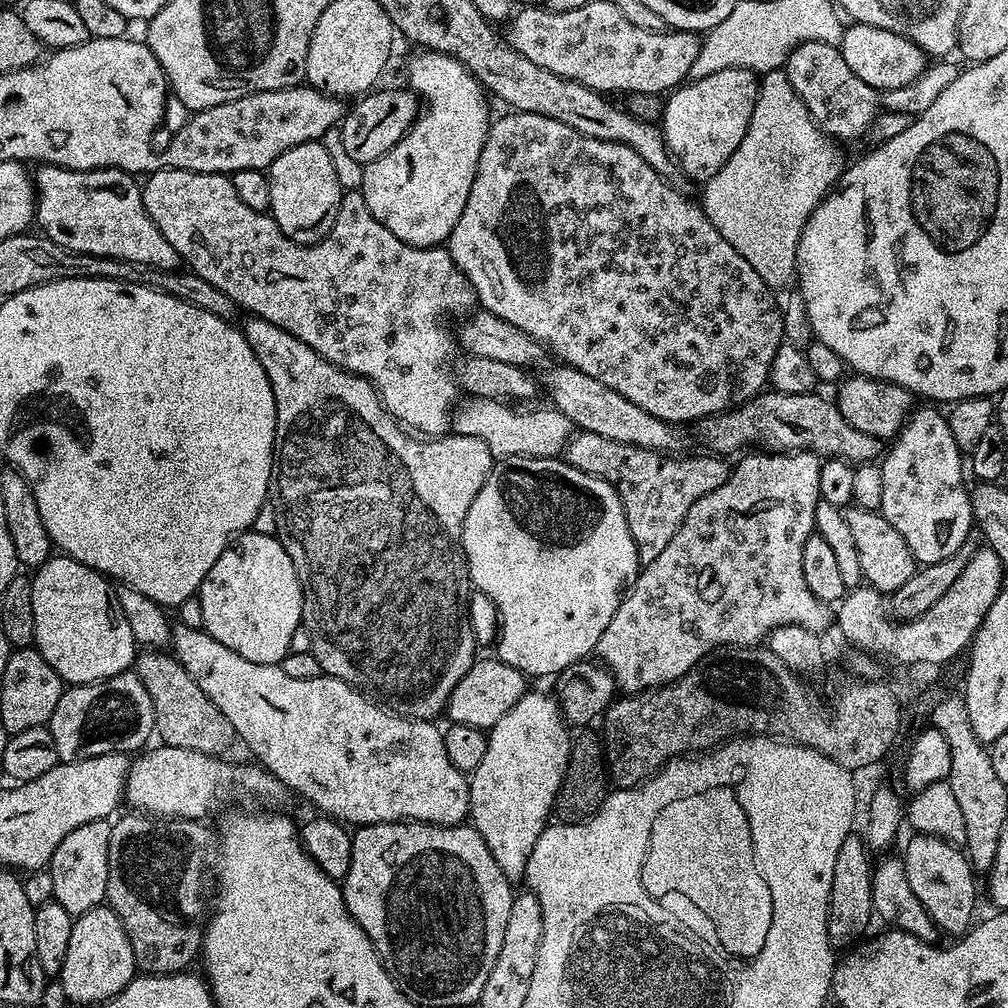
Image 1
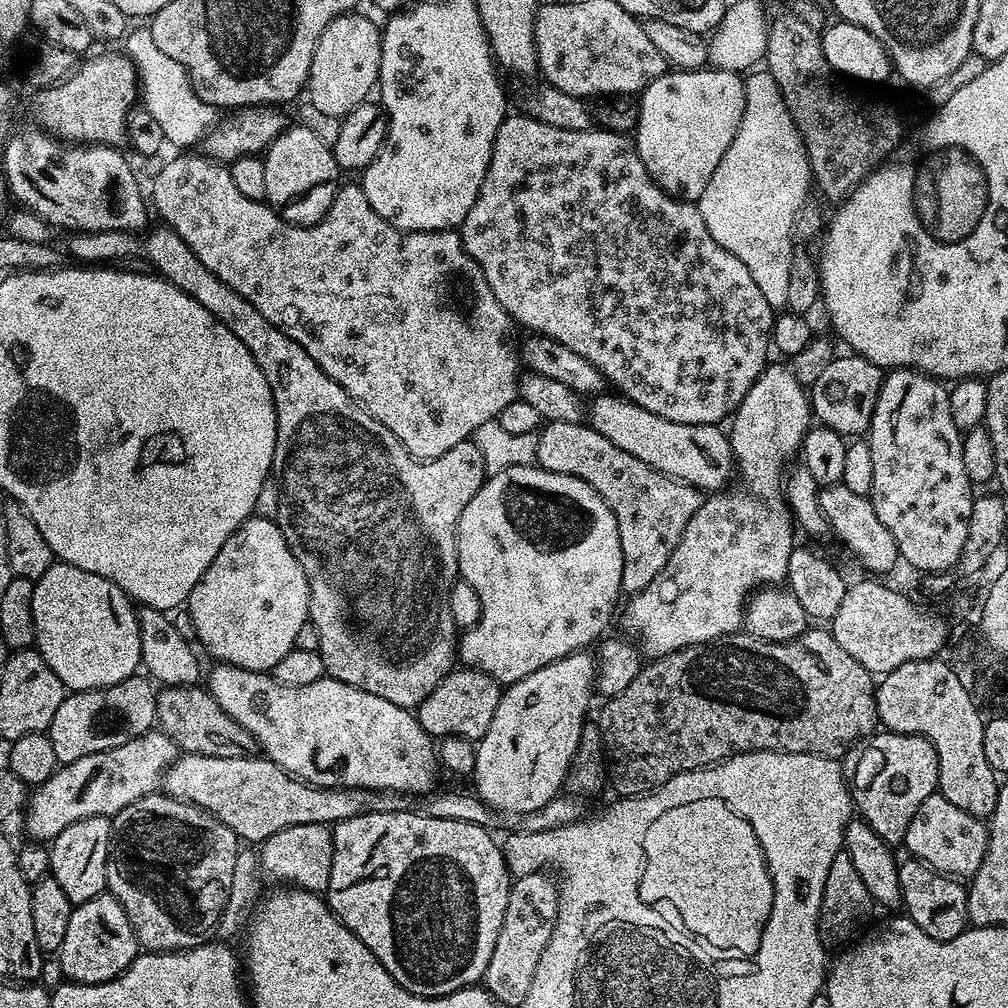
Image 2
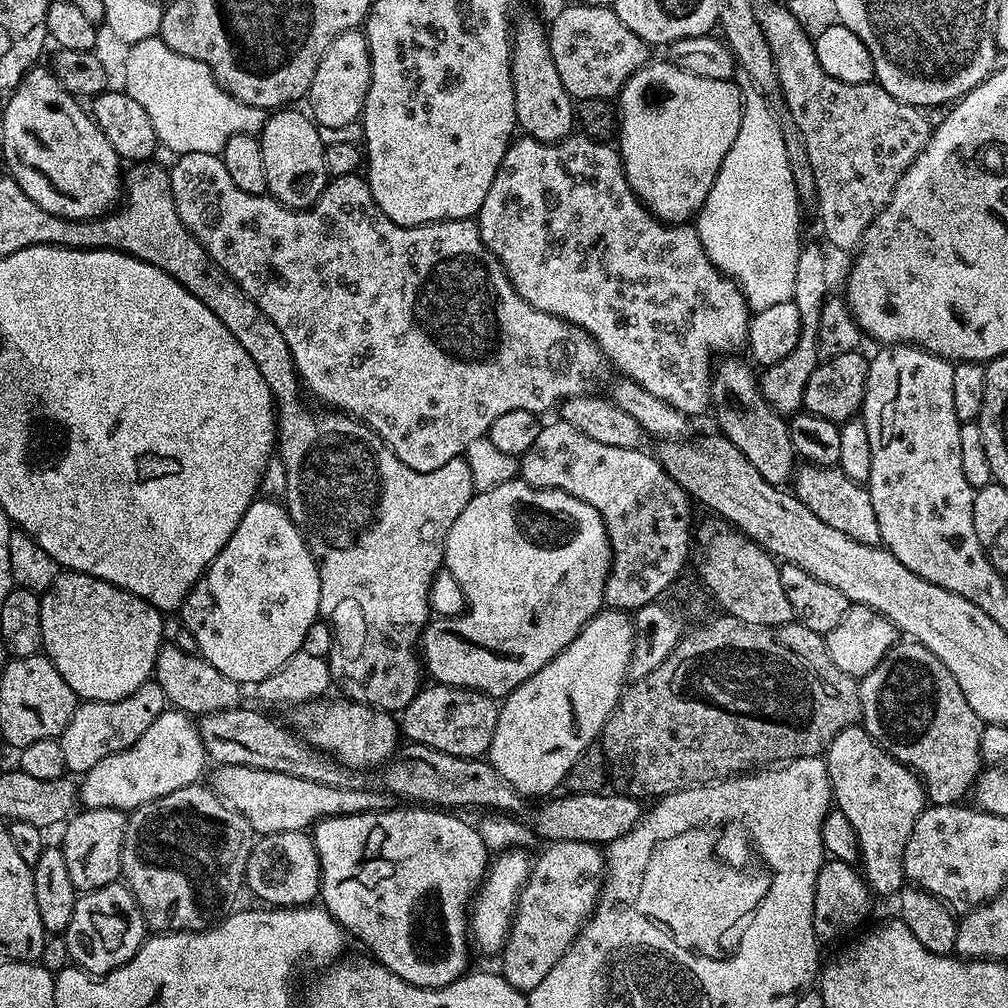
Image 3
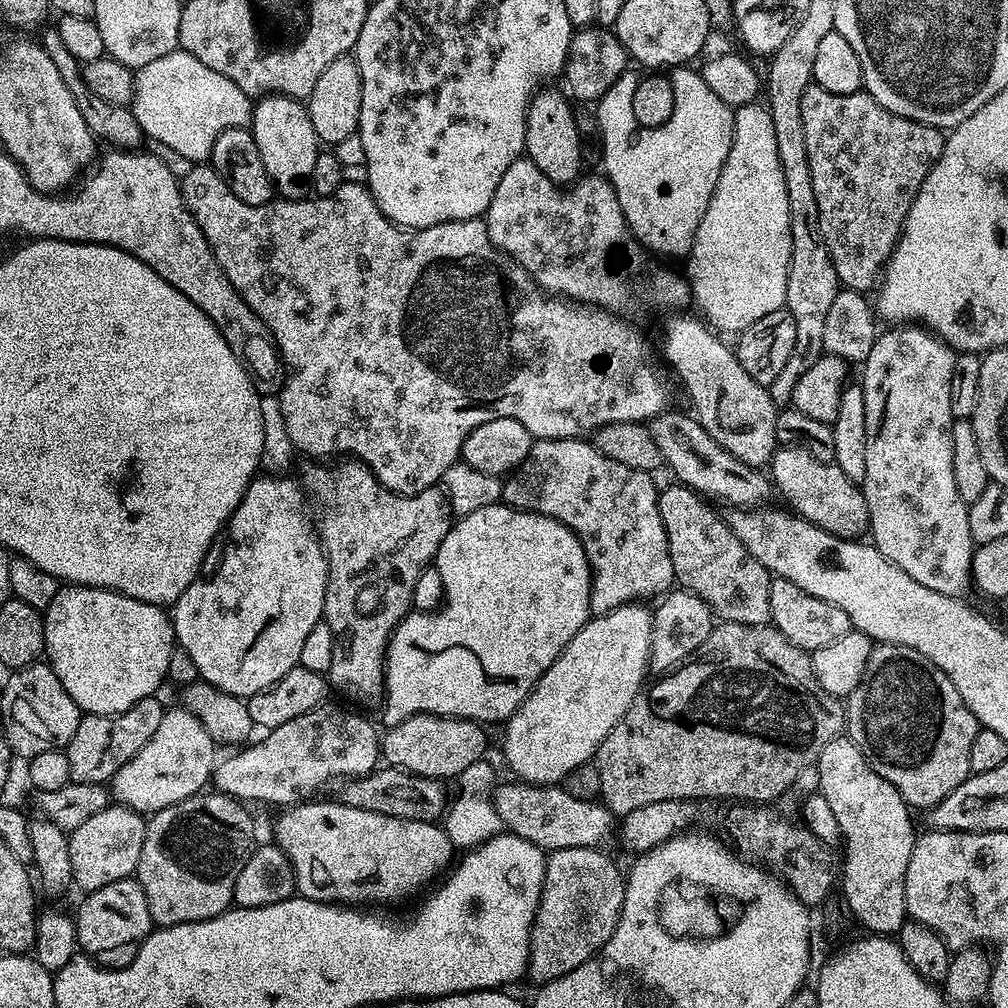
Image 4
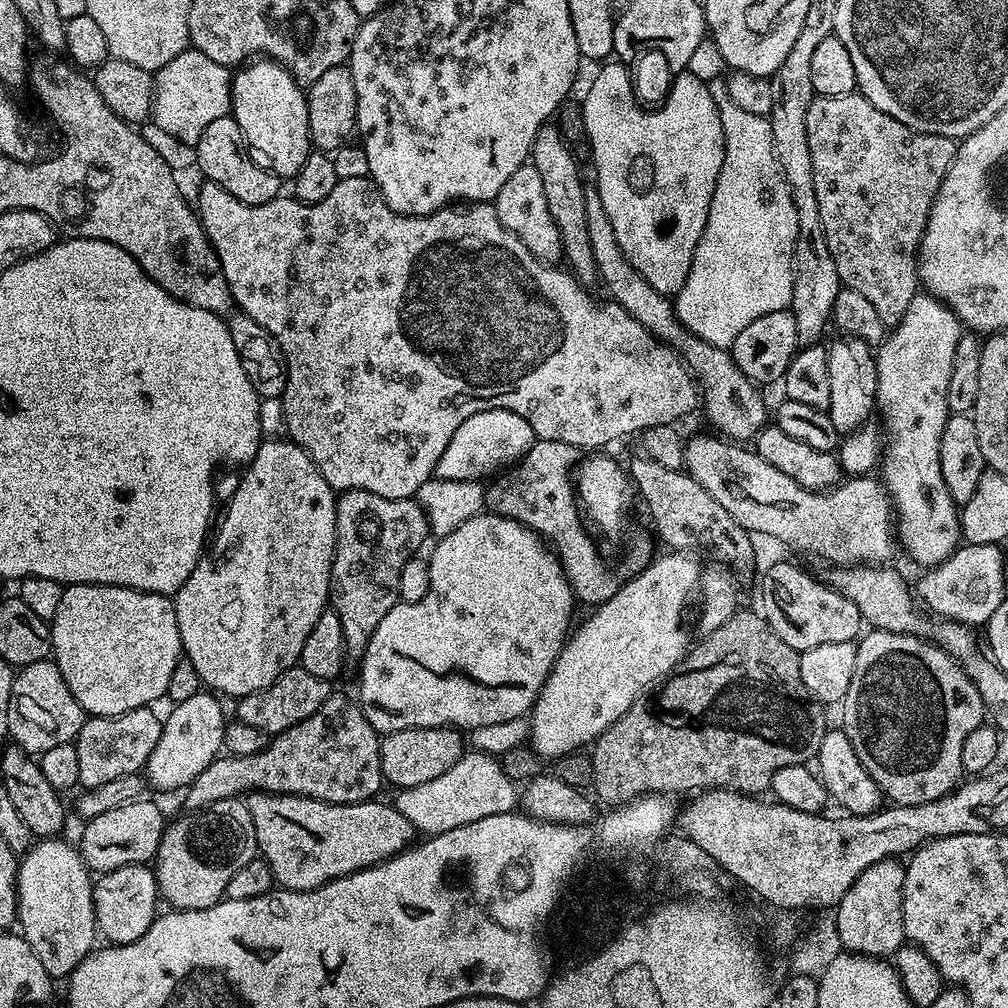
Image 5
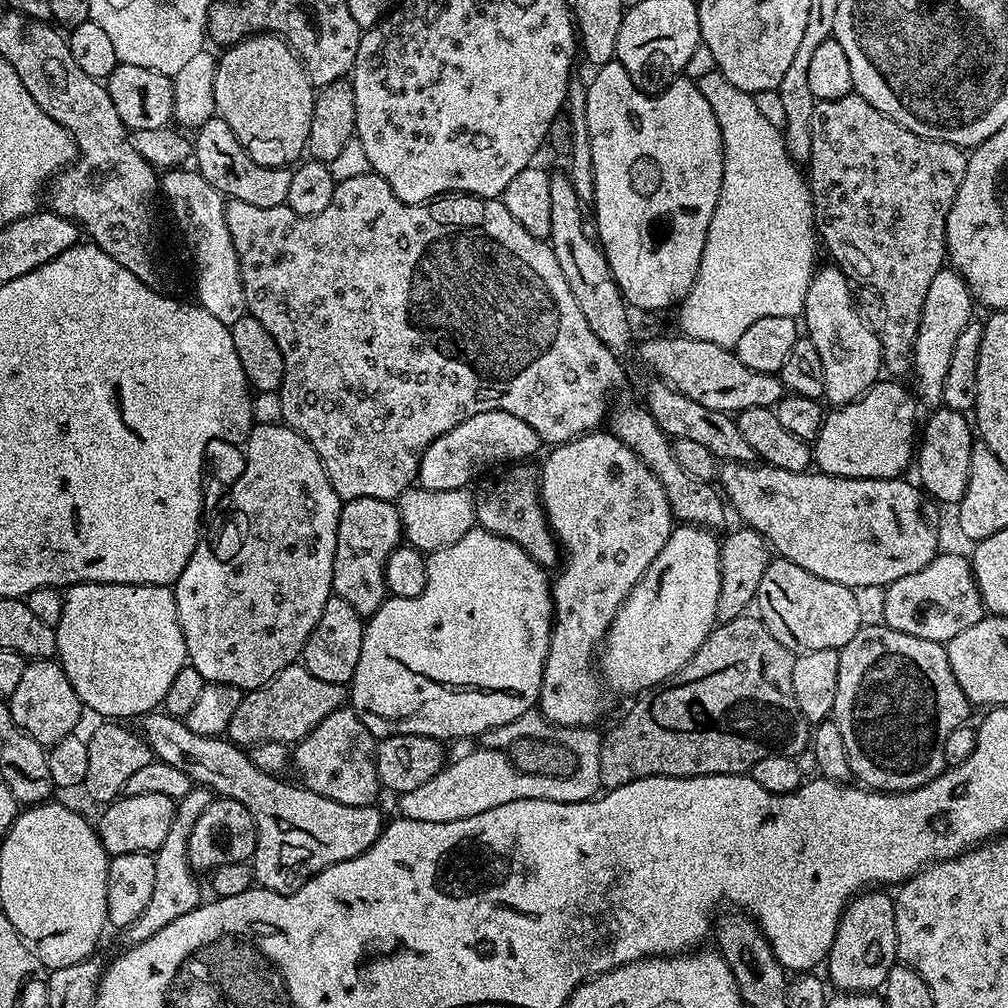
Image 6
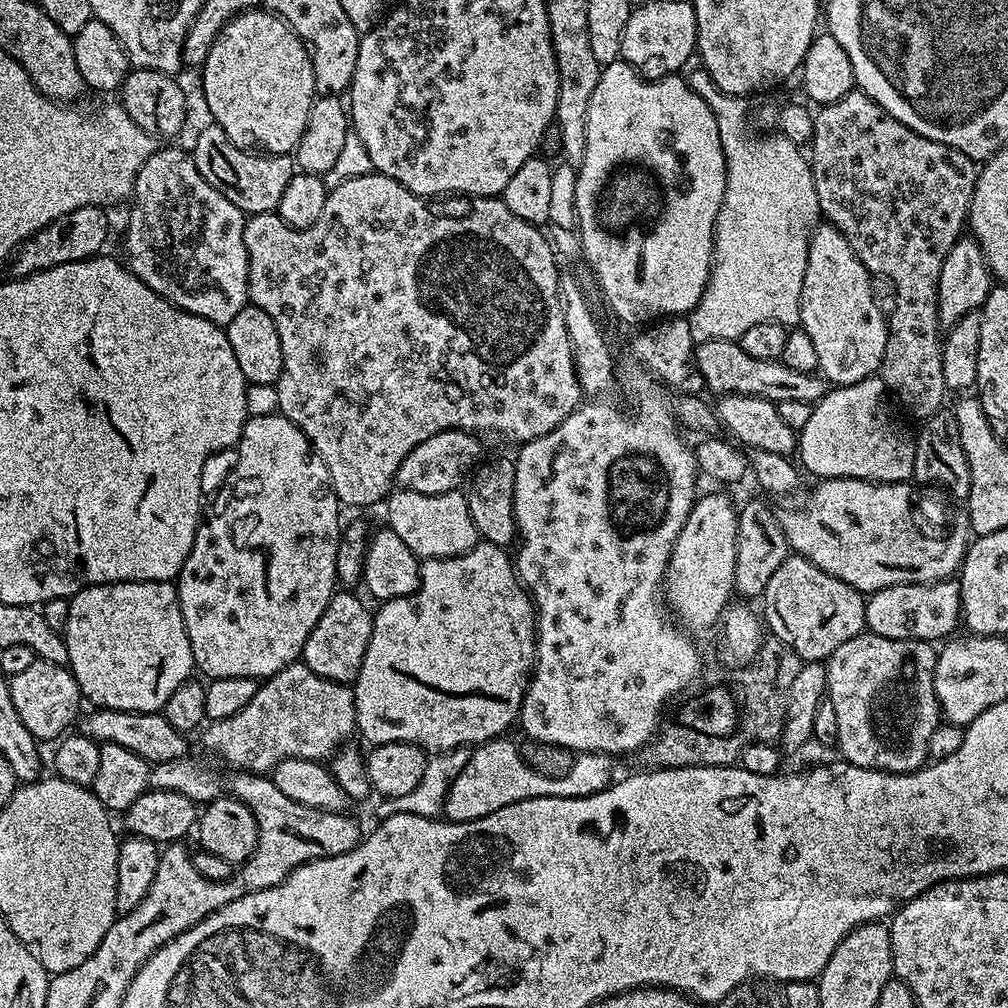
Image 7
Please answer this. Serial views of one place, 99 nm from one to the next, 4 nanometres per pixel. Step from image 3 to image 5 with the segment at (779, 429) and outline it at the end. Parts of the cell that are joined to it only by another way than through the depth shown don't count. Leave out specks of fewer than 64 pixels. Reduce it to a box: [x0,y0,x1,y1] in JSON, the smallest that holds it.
[584,184,767,442]

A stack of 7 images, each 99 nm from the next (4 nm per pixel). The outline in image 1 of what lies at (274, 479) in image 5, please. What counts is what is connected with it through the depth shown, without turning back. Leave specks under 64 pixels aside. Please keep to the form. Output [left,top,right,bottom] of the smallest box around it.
[198,530,304,664]

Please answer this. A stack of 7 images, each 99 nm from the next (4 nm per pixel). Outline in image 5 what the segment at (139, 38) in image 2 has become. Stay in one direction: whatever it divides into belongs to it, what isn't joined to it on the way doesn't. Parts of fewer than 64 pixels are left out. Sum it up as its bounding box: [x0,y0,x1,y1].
[153,48,231,145]

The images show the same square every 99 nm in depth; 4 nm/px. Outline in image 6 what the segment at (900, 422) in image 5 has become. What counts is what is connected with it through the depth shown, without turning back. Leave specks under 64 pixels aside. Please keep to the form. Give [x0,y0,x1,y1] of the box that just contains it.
[912,266,974,406]

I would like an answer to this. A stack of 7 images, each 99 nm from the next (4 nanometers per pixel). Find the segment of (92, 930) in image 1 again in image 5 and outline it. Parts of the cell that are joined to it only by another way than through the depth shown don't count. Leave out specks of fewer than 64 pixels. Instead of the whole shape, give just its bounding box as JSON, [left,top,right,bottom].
[92,864,158,946]

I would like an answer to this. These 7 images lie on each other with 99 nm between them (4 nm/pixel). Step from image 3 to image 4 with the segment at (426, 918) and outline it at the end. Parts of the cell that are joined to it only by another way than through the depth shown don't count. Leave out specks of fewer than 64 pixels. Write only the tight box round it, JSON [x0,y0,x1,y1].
[274,802,454,902]

